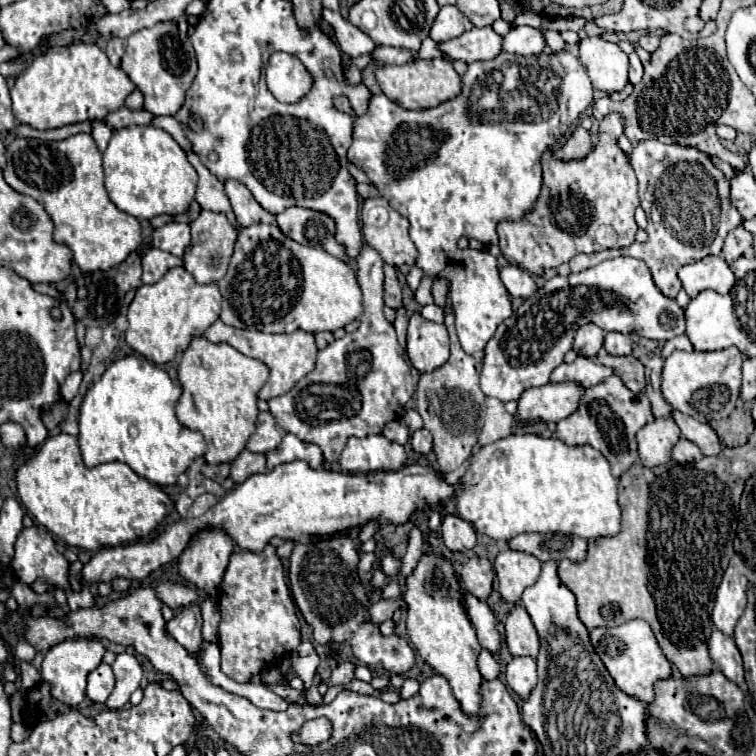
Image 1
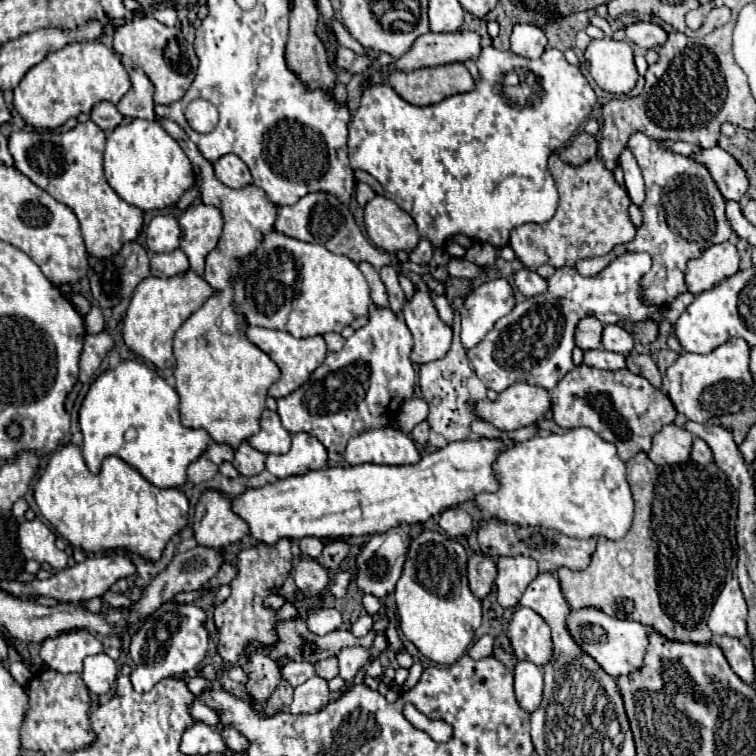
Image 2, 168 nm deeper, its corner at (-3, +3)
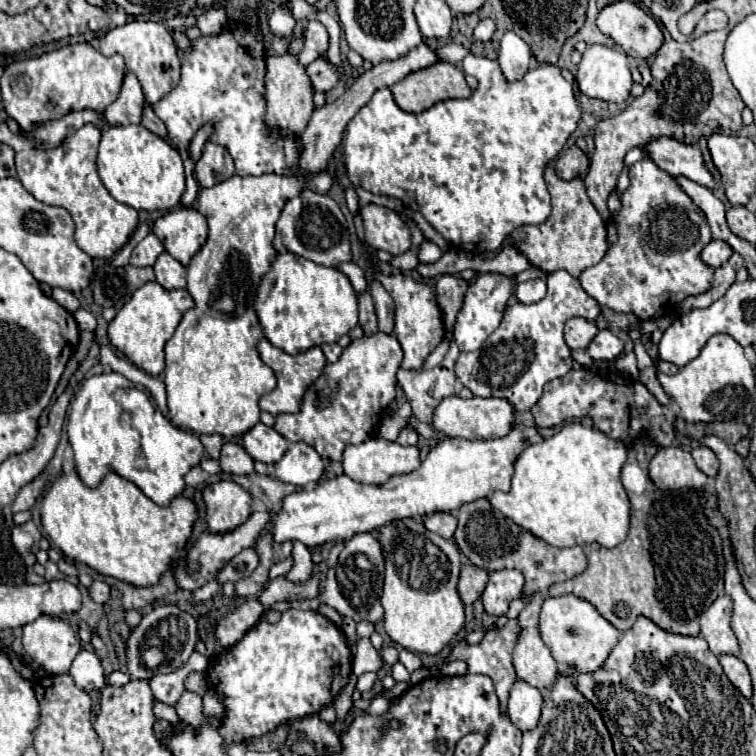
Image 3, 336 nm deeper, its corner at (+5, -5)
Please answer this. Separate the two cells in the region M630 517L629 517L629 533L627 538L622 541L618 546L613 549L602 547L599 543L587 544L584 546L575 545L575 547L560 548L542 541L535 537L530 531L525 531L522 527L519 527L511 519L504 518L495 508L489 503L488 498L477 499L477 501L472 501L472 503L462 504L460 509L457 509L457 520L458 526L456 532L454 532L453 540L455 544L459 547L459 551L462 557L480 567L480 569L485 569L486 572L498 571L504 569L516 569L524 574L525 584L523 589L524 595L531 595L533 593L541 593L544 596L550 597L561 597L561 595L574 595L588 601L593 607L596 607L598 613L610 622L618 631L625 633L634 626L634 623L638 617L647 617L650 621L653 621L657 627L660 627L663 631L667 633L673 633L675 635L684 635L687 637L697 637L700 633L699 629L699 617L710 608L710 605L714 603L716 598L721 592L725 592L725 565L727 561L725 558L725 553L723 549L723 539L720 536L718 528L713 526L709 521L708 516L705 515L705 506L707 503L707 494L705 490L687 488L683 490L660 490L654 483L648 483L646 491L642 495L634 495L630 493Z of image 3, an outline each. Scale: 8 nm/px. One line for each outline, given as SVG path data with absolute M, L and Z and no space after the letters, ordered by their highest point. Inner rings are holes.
M648 483L646 491L642 495L634 495L630 493L630 517L629 517L629 533L627 538L613 549L602 547L599 543L592 543L583 546L585 557L587 557L586 570L568 581L554 583L549 587L546 596L561 597L561 595L574 595L588 601L593 607L596 607L598 613L610 622L618 631L625 633L634 626L638 617L647 617L653 621L657 627L660 627L667 633L675 635L684 635L687 637L697 637L700 633L699 617L710 608L716 598L721 592L725 592L725 565L727 561L723 549L723 539L720 536L718 528L713 526L709 521L708 516L705 515L705 506L707 503L707 494L705 490L687 488L683 490L660 490L654 483Z
M488 498L462 504L457 509L458 526L453 540L462 557L486 572L516 569L524 574L524 595L541 593L546 596L554 583L568 581L586 570L587 557L583 546L560 548L542 541L530 531L525 531L511 519L504 518L489 503Z

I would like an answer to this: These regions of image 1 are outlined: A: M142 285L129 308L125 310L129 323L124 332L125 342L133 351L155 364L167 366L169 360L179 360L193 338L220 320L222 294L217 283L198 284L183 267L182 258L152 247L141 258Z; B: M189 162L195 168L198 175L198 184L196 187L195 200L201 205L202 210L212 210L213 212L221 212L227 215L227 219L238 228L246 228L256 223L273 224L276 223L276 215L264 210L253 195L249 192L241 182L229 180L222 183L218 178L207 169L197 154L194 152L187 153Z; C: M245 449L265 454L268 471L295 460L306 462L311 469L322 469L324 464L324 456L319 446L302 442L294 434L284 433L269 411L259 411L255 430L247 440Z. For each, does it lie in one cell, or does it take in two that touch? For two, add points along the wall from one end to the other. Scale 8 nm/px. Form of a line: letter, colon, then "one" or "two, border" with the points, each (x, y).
A: two, border (182, 267), (173, 266), (157, 281), (142, 284)
B: two, border (224, 183), (223, 188), (237, 225)
C: two, border (284, 433), (276, 448), (270, 449), (265, 454)

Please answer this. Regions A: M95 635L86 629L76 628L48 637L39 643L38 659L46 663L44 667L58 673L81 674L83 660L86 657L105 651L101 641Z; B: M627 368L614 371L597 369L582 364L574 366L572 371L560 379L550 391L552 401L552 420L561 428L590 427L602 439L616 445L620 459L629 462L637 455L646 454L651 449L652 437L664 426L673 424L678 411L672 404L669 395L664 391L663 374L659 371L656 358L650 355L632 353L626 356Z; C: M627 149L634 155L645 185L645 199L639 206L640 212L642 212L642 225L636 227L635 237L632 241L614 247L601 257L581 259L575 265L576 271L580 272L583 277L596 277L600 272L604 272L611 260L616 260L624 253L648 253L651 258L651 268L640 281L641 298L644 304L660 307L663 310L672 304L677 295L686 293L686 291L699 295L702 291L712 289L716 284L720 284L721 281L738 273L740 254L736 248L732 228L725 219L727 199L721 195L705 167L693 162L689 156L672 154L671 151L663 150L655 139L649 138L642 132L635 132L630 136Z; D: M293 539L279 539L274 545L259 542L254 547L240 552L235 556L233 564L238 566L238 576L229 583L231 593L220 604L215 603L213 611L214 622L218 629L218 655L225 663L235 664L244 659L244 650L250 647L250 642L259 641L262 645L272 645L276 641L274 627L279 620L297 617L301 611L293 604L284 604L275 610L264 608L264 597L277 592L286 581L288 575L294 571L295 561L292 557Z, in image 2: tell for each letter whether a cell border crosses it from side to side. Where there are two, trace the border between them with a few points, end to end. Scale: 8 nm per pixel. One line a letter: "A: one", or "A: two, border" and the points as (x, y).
A: one
B: two, border (626, 368), (636, 374), (640, 374), (653, 386), (663, 389)
C: two, border (732, 238), (711, 244), (699, 256), (692, 258), (686, 264), (684, 279), (688, 290)
D: one

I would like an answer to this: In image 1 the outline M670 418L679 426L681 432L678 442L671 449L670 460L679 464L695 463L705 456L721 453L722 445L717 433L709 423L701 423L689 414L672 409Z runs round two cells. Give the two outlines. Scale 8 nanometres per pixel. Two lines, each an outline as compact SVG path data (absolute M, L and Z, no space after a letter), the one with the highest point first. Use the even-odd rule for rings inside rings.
M672 409L670 418L679 426L683 437L693 442L705 456L714 456L721 453L722 445L717 433L714 433L709 423L701 423L689 414L682 414L679 410Z
M680 437L675 446L673 446L673 449L671 449L670 460L679 464L695 463L701 460L703 455L701 450L693 442Z

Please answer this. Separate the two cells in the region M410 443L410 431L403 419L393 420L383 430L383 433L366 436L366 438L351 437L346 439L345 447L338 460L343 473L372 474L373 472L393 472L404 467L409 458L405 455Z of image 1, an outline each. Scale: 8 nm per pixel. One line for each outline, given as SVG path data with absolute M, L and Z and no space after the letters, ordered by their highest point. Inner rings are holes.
M401 418L387 423L382 434L385 438L388 438L388 440L392 440L405 448L409 446L410 431L407 424L405 424Z
M383 434L351 437L346 439L345 447L338 460L343 473L372 474L373 472L393 472L404 467L409 458L407 448Z

